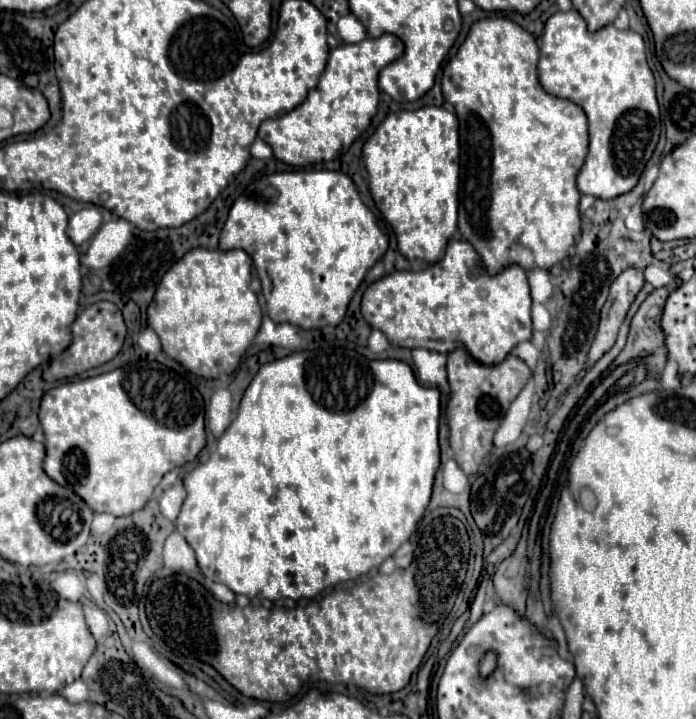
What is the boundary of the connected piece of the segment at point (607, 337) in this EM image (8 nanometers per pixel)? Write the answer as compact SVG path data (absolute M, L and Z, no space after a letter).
M627 268L611 284L607 304L601 312L599 332L591 346L589 364L595 364L607 350L611 350L611 346L615 344L615 338L617 338L617 330L623 324L625 314L627 314L629 306L633 304L635 296L639 294L639 290L643 288L643 284L645 284L645 276L643 276L641 268Z

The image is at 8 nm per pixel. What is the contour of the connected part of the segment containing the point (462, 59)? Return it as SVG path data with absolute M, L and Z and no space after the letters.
M485 18L471 26L471 32L467 34L465 42L457 50L457 54L447 62L443 70L443 96L449 104L455 106L457 118L459 118L459 136L461 136L461 186L459 186L459 234L479 252L487 272L491 276L499 274L511 264L517 264L525 270L541 268L551 270L553 266L563 264L569 258L571 246L575 246L577 236L581 234L581 212L579 212L579 200L581 194L577 190L577 174L587 158L589 150L589 130L587 130L587 116L585 112L571 100L561 100L551 94L547 94L537 78L537 62L539 62L539 48L535 38L523 30L519 24L507 20L507 18Z

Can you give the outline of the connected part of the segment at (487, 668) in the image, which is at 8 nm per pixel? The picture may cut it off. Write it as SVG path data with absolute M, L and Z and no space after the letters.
M489 650L483 660L481 660L481 674L483 678L487 678L487 674L491 674L491 670L495 670L495 664L497 664L497 656L493 650Z

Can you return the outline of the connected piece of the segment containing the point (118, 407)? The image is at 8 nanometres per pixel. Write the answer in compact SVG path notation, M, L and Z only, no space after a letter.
M139 362L125 368L69 382L49 390L39 408L39 422L45 436L44 470L51 480L73 488L93 512L129 516L141 510L153 496L161 478L197 458L205 446L205 406L195 386L175 370L159 362Z

